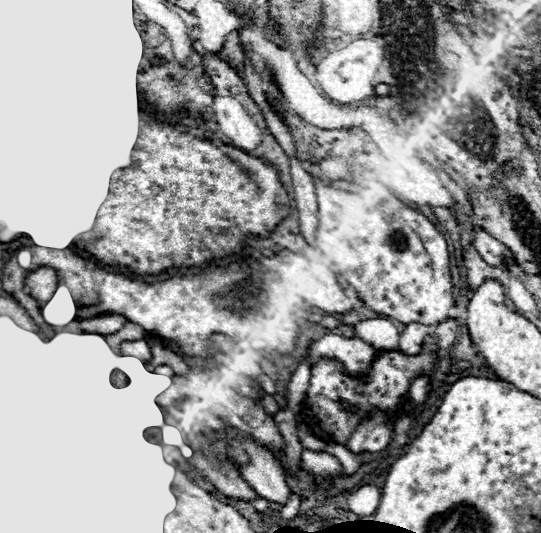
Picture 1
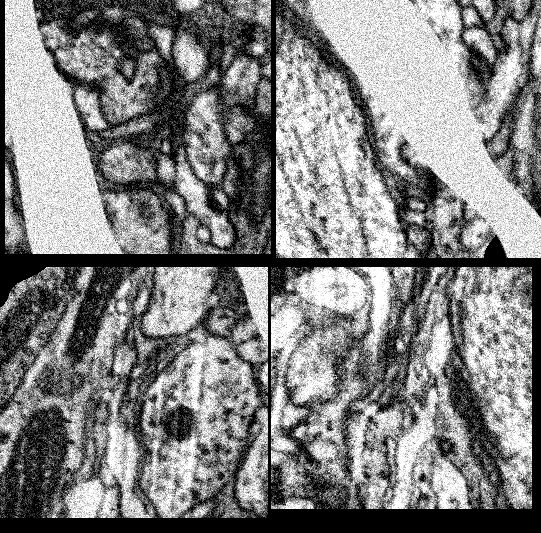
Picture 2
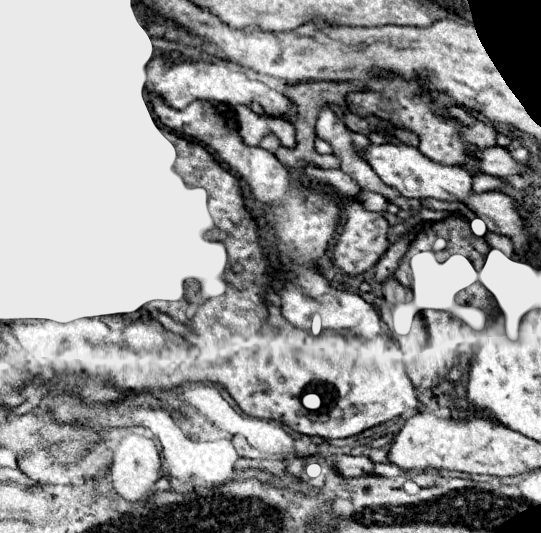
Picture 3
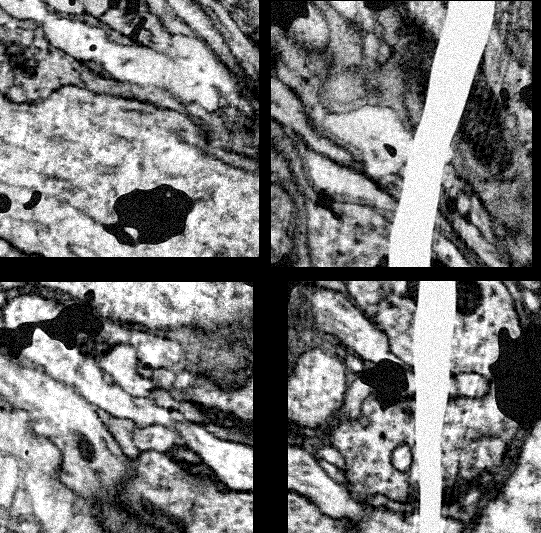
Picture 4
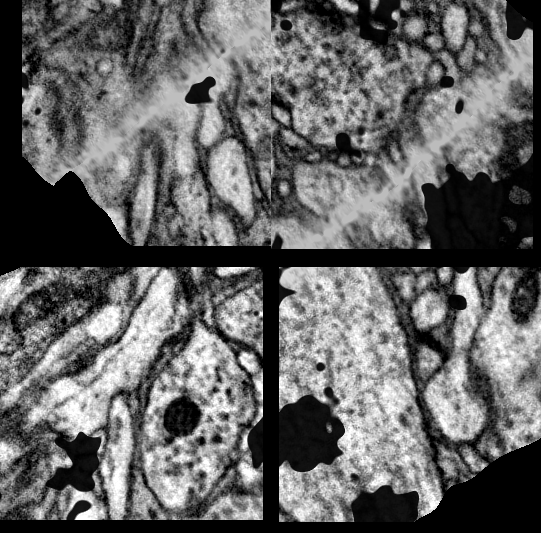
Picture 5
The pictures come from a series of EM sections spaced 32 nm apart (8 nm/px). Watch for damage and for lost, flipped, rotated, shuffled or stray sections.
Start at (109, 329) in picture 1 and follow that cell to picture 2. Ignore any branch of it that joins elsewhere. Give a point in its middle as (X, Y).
(480, 39)

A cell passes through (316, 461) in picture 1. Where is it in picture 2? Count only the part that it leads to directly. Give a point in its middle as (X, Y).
(189, 57)

